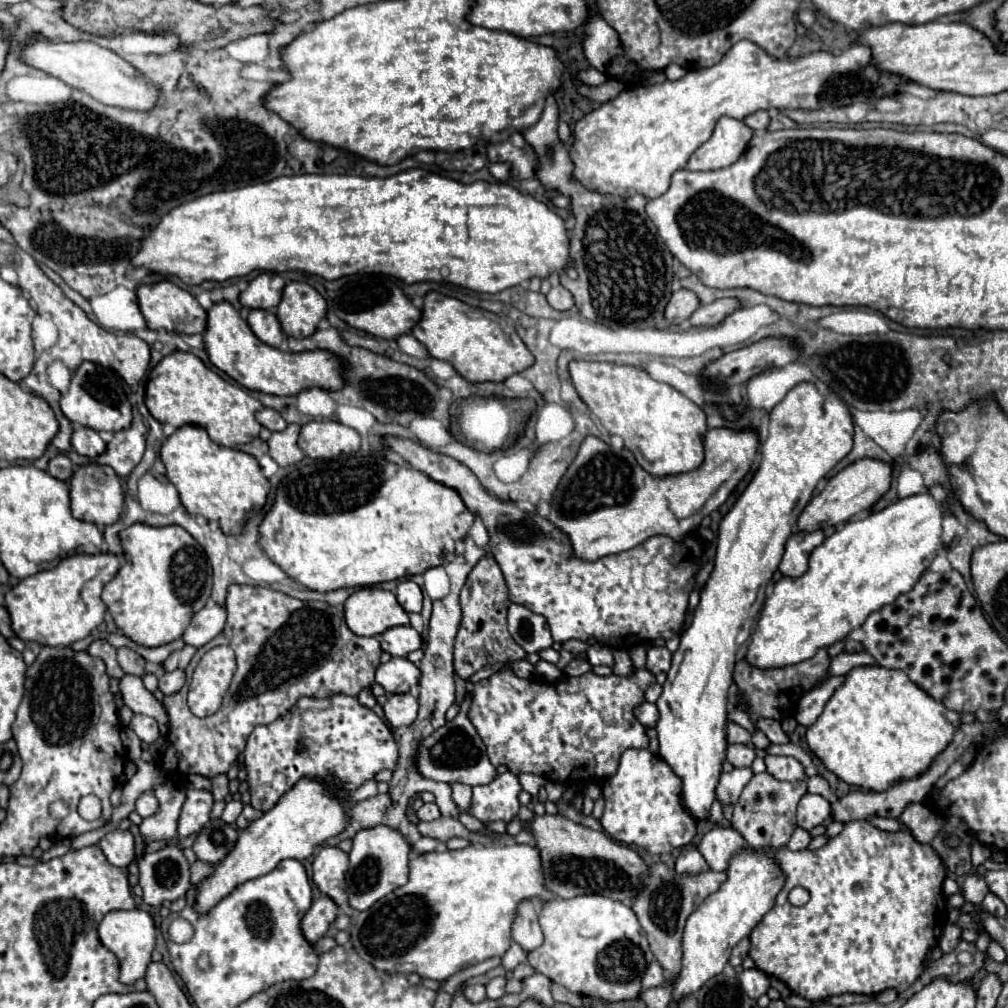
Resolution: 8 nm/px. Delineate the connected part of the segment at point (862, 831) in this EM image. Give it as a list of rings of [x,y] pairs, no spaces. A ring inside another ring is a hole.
[[[850,821],[840,835],[820,849],[790,851],[780,847],[774,857],[786,875],[786,885],[776,897],[774,909],[750,933],[750,957],[760,971],[778,977],[794,995],[810,1001],[842,993],[878,995],[886,989],[902,993],[922,975],[930,949],[940,941],[942,921],[948,917],[948,903],[942,891],[946,869],[930,845],[918,843],[906,829],[890,833],[868,821]],[[794,887],[808,889],[810,901],[806,905],[790,905],[786,897]]]

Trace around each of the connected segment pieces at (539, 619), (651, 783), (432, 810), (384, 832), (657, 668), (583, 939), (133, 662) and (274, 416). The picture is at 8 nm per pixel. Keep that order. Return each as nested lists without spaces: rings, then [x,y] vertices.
[[[512,603],[508,607],[508,631],[512,639],[526,651],[538,653],[540,649],[552,647],[552,635],[542,615],[530,611],[524,605]]]
[[[648,749],[624,751],[616,775],[610,777],[604,785],[604,801],[606,801],[606,809],[600,819],[600,825],[604,827],[604,833],[618,843],[636,845],[646,849],[648,853],[662,855],[688,845],[696,835],[696,821],[680,805],[680,779],[670,771],[670,767],[662,757],[652,755]]]
[[[424,803],[424,805],[416,811],[416,815],[418,815],[420,821],[434,821],[434,819],[440,817],[440,811],[438,811],[436,803]]]
[[[386,825],[360,829],[354,837],[354,847],[348,855],[350,869],[346,875],[346,893],[350,905],[358,911],[364,911],[384,895],[402,887],[408,879],[410,853],[412,853],[412,843],[400,831],[394,831]]]
[[[658,647],[658,649],[654,649],[654,651],[648,651],[646,667],[648,667],[652,673],[668,671],[668,669],[670,669],[670,663],[672,663],[672,653],[670,653],[666,647]]]
[[[580,895],[574,899],[552,899],[546,901],[540,909],[540,927],[544,933],[544,943],[528,953],[528,963],[550,981],[564,985],[568,991],[588,997],[602,997],[608,1001],[628,1001],[636,999],[642,991],[640,979],[646,973],[648,965],[654,961],[654,955],[648,947],[646,933],[642,931],[636,913],[610,897],[604,895]]]
[[[128,647],[118,649],[118,663],[124,669],[124,673],[128,673],[128,675],[138,675],[138,677],[144,675],[146,659],[140,657],[136,651],[132,651]]]
[[[262,409],[262,411],[258,411],[256,413],[256,419],[258,419],[258,423],[262,425],[262,427],[266,427],[266,429],[270,429],[270,431],[284,431],[286,429],[286,421],[280,417],[280,413],[278,411],[274,411],[274,409]]]

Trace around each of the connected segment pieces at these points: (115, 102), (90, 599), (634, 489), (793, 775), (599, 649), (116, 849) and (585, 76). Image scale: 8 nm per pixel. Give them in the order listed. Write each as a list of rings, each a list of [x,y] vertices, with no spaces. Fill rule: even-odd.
[[[28,41],[22,59],[30,63],[36,69],[42,69],[64,83],[88,93],[90,97],[98,99],[104,105],[122,107],[128,111],[150,111],[158,105],[160,87],[156,83],[150,83],[142,77],[138,69],[134,69],[128,61],[118,57],[114,51],[104,49],[90,41],[78,41],[78,43],[48,43]]]
[[[110,553],[72,555],[54,569],[22,579],[6,593],[12,631],[22,641],[34,641],[38,645],[72,645],[74,641],[88,637],[104,621],[106,605],[100,595],[104,585],[116,575],[118,567],[120,557]]]
[[[752,427],[708,429],[704,437],[704,449],[706,449],[706,459],[702,467],[674,477],[652,477],[636,463],[634,455],[628,449],[612,449],[598,437],[590,435],[582,441],[576,459],[572,461],[572,465],[568,467],[556,489],[552,499],[552,513],[548,519],[570,535],[574,555],[586,561],[596,561],[604,555],[628,551],[654,535],[668,535],[680,541],[686,533],[694,531],[706,515],[718,509],[728,499],[732,489],[738,485],[738,481],[750,471],[758,449],[758,433]]]
[[[766,755],[764,757],[768,773],[774,775],[780,781],[798,781],[804,779],[804,769],[802,763],[796,761],[794,757],[782,757],[782,755]]]
[[[592,643],[588,647],[586,655],[588,655],[588,663],[590,665],[610,665],[610,667],[614,665],[610,649],[606,645],[602,645],[602,643]]]
[[[114,829],[114,831],[106,833],[98,841],[98,845],[104,851],[106,859],[116,867],[128,867],[128,863],[132,863],[134,857],[136,857],[136,853],[134,853],[134,835],[130,831]]]
[[[591,67],[581,71],[579,73],[579,79],[589,86],[599,86],[607,80],[607,76]]]

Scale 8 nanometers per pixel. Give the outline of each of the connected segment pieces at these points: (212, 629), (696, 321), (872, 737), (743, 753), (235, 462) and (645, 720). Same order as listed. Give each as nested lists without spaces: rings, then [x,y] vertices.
[[[208,603],[198,613],[194,613],[194,617],[190,621],[190,627],[182,635],[182,639],[184,639],[186,645],[202,647],[222,631],[224,623],[226,623],[224,607],[220,607],[216,603]]]
[[[718,299],[714,303],[708,305],[700,305],[692,317],[688,319],[692,327],[710,327],[710,325],[718,325],[728,313],[732,313],[738,307],[736,299]]]
[[[856,667],[846,675],[846,683],[830,697],[822,715],[806,731],[806,741],[816,757],[848,785],[868,791],[886,791],[896,783],[910,781],[926,773],[936,755],[940,755],[960,729],[962,713],[948,709],[944,703],[930,697],[924,689],[908,679],[904,671],[874,667]]]
[[[730,745],[726,751],[726,761],[730,761],[734,767],[750,767],[756,757],[756,751],[750,745]]]
[[[198,425],[178,427],[160,445],[160,459],[166,467],[168,481],[178,489],[180,501],[190,515],[202,515],[218,521],[226,535],[244,527],[246,513],[262,509],[268,495],[268,479],[262,475],[258,461],[238,449],[216,445]]]
[[[642,703],[640,707],[634,709],[634,715],[636,719],[644,725],[644,727],[656,727],[658,723],[658,707],[654,703]]]

